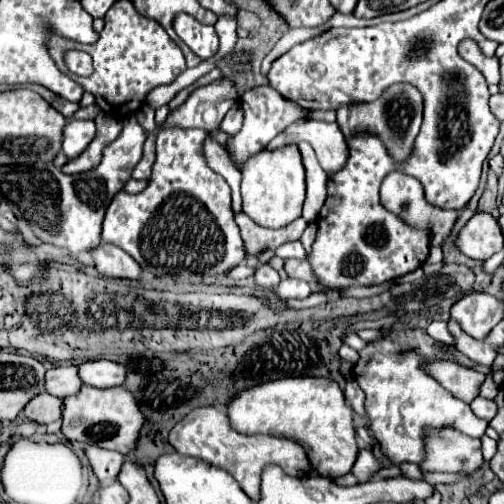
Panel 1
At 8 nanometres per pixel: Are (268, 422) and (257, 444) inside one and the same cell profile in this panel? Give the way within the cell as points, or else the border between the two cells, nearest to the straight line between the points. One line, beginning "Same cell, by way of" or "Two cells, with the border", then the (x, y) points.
Two cells, with the border (226, 405), (228, 421), (237, 432), (246, 435), (264, 434), (285, 437), (300, 444), (303, 450), (305, 450), (308, 461), (314, 468), (316, 475)

